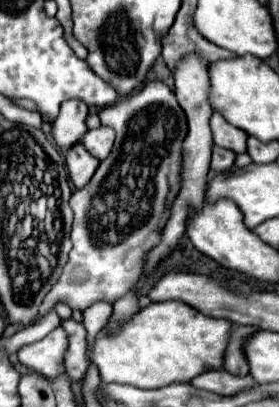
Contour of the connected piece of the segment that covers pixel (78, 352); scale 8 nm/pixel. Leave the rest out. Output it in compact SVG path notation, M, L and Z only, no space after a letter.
M73 319L61 321L61 327L69 333L69 349L65 353L65 369L67 375L73 381L83 381L85 377L85 351L87 351L87 343L85 343L85 327L83 323L77 323Z

